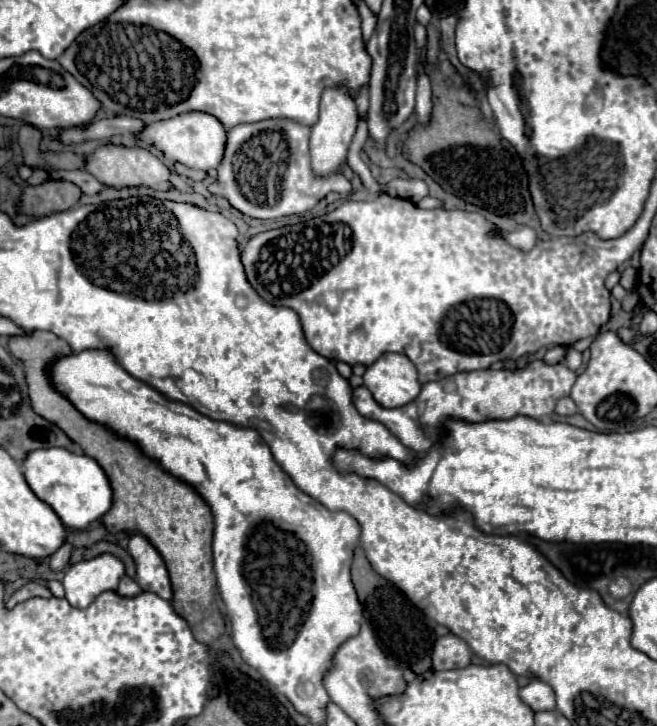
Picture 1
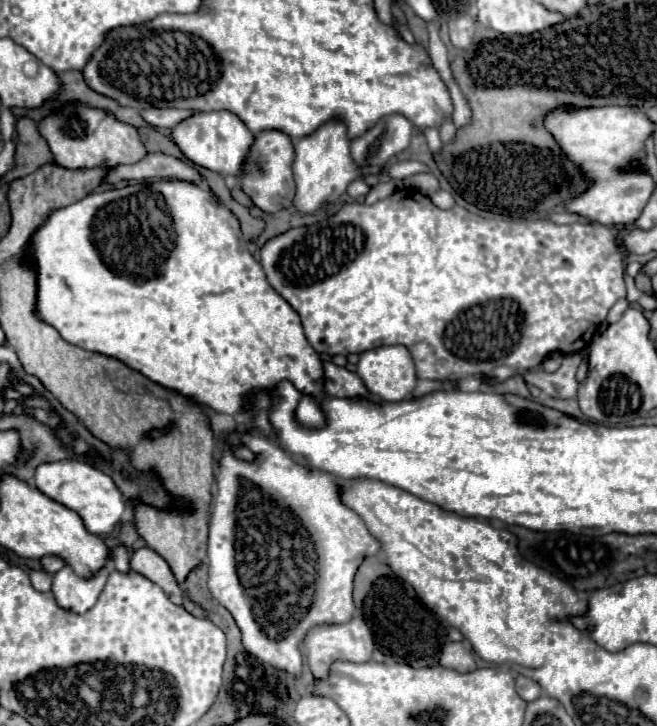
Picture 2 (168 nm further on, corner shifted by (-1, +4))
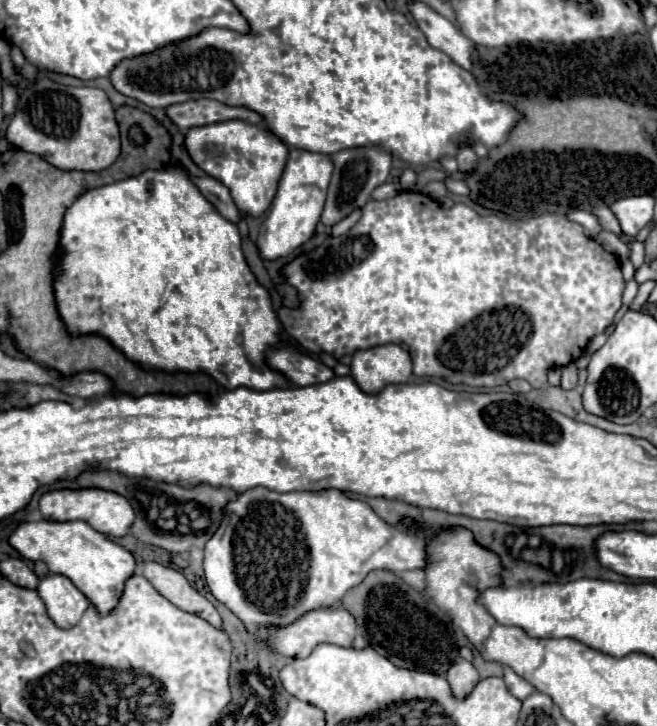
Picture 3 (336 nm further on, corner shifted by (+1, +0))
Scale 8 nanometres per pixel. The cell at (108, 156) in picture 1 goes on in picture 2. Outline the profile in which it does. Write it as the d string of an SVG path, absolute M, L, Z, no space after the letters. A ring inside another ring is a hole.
M71 103L53 111L39 123L41 135L47 139L57 165L65 169L95 169L115 167L121 163L137 163L147 155L147 149L135 127L117 121L101 109L93 109L81 103Z

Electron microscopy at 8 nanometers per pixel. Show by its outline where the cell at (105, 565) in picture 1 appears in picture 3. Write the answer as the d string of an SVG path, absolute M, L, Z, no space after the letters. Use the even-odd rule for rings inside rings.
M47 575L39 581L37 593L47 607L47 615L57 627L69 629L79 623L81 615L89 607L87 597L63 575Z

